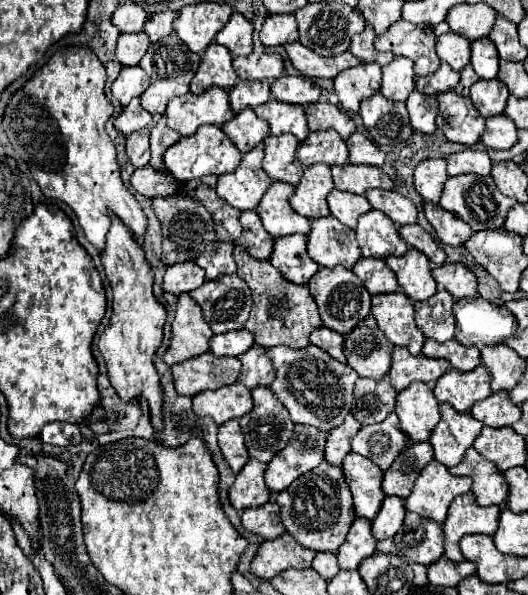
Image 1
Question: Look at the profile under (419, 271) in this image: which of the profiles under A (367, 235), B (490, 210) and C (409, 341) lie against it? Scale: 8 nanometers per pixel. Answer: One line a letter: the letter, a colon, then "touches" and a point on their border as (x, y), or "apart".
A: touches (397, 255)
B: apart
C: touches (406, 295)

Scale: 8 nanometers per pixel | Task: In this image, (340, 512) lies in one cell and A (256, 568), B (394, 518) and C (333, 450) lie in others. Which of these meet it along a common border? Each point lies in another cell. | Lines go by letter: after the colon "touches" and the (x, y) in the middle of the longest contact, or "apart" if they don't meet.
A: touches (299, 543)
B: apart
C: touches (332, 463)

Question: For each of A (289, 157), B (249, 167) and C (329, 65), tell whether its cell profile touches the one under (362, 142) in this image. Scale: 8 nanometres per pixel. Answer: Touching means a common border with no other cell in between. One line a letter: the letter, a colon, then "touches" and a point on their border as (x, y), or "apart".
A: apart
B: apart
C: apart

